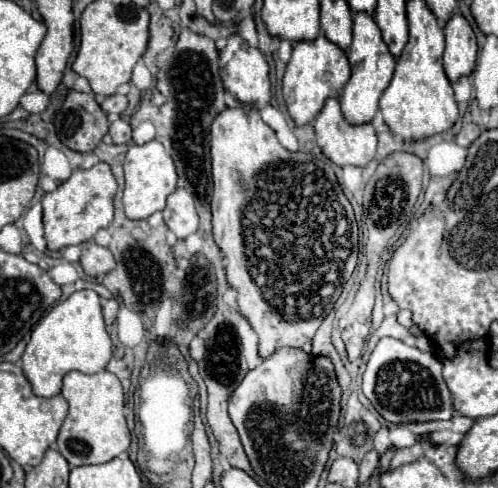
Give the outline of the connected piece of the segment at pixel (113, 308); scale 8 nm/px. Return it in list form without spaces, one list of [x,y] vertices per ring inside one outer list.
[[[103,300],[103,316],[105,316],[105,324],[111,326],[117,318],[117,310],[119,310],[119,302],[117,300]]]

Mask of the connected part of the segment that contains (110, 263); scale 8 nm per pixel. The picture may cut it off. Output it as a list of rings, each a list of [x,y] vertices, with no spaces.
[[[93,240],[83,242],[81,244],[81,260],[79,264],[83,266],[85,274],[91,278],[97,278],[99,274],[107,274],[115,268],[115,258],[111,256],[111,252],[99,244],[95,244]]]

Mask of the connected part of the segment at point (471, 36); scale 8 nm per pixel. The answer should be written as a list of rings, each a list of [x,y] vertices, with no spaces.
[[[455,12],[445,22],[445,54],[443,66],[447,78],[455,82],[457,78],[471,74],[477,58],[477,40],[471,24],[463,18],[461,12]]]

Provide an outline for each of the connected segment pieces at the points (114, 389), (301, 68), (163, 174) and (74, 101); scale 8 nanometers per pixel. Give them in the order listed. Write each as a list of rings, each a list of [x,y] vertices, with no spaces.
[[[107,370],[91,376],[83,372],[69,372],[63,378],[61,394],[69,402],[69,414],[59,430],[57,448],[71,468],[85,464],[103,464],[127,452],[131,444],[131,432],[123,414],[123,388],[115,374]]]
[[[319,34],[315,40],[309,42],[307,40],[295,42],[291,60],[287,62],[283,76],[283,98],[295,124],[311,122],[323,108],[327,96],[335,96],[337,88],[345,86],[349,76],[351,76],[351,66],[345,50],[339,48],[335,42],[327,40],[323,34]]]
[[[151,140],[143,146],[137,146],[137,144],[131,146],[125,156],[123,168],[125,168],[123,206],[125,206],[127,218],[143,220],[143,218],[149,218],[153,212],[163,210],[167,196],[173,194],[177,188],[177,170],[171,156],[163,148],[163,144],[159,140]]]
[[[69,90],[63,108],[55,116],[59,140],[75,152],[91,152],[109,130],[107,114],[91,94]]]

